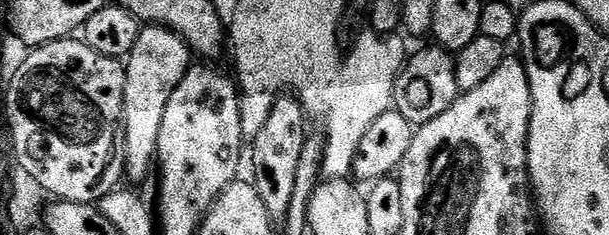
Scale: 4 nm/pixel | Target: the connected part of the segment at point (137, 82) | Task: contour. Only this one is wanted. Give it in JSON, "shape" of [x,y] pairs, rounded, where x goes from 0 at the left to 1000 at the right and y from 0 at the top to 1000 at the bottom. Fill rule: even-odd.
{"shape":[[[233,111],[228,174],[209,243],[205,294],[205,745],[225,779],[245,745],[258,668],[263,532],[274,438],[314,281],[314,221],[302,166],[276,115]]]}

